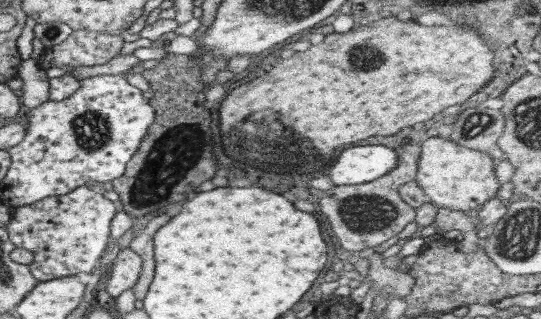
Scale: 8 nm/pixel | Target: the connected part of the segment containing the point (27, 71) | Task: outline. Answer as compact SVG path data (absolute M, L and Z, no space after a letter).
M36 59L21 60L16 76L21 78L22 95L19 100L29 109L37 108L49 98L48 78Z

